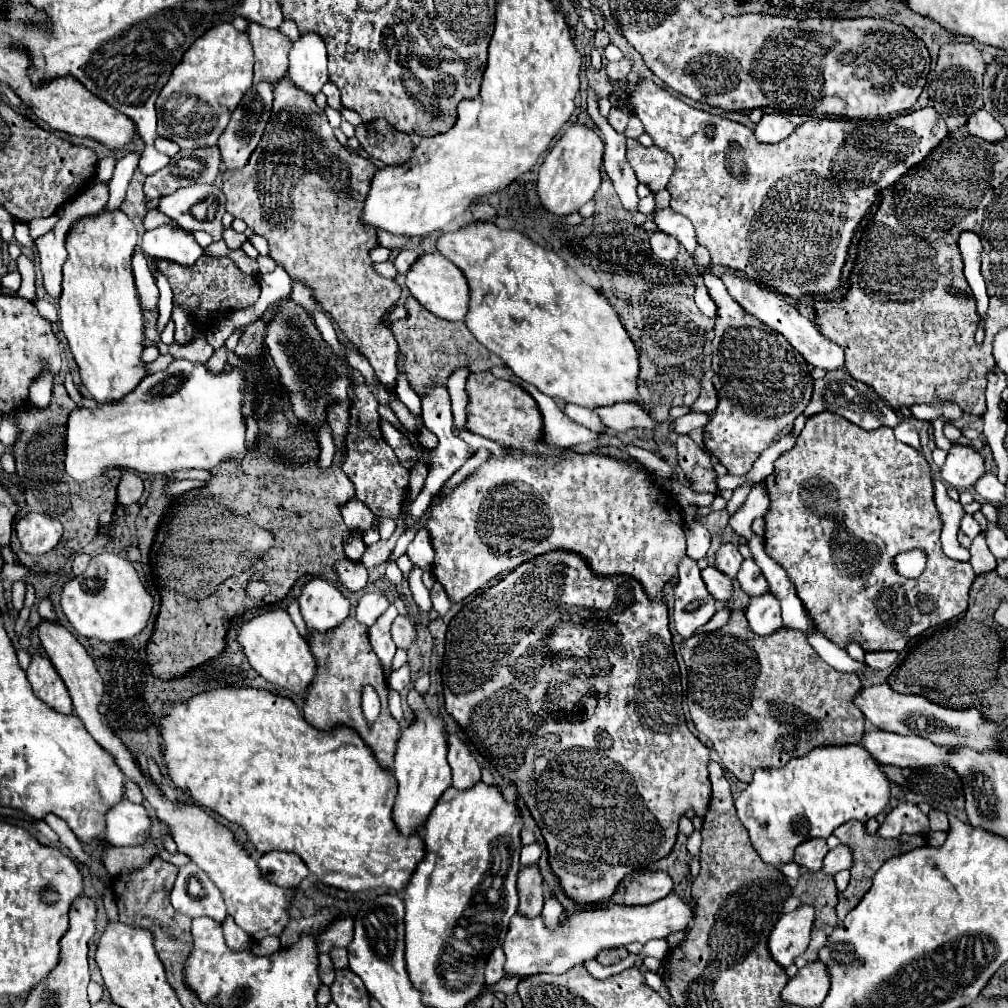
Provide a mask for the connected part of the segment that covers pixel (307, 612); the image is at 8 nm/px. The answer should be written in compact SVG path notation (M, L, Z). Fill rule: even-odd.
M310 578L298 598L302 618L308 628L328 632L342 624L350 614L348 598L324 578Z

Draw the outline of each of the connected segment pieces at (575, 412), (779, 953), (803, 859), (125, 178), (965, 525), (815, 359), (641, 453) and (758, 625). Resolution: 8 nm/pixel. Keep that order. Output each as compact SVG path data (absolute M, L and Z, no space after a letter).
M568 404L564 410L566 410L566 416L572 418L574 422L578 422L578 424L582 424L582 426L594 430L594 432L602 432L602 430L604 430L600 418L598 418L592 410L580 408L580 406L576 406L576 404Z
M798 906L790 914L782 914L768 936L768 950L776 964L788 968L796 956L800 956L810 942L814 922L814 910L810 906Z
M814 838L808 842L802 842L796 852L794 852L794 862L800 868L806 868L810 872L818 872L822 868L822 860L826 856L828 848L826 848L826 840L824 838Z
M128 150L124 154L124 158L118 160L114 176L112 176L110 184L108 184L110 186L110 200L108 200L108 204L104 206L102 212L114 212L114 210L120 208L120 204L124 200L124 194L126 194L126 186L128 186L128 182L132 178L132 172L138 166L138 160L140 160L140 152L136 152L136 150Z
M966 514L966 518L962 520L962 532L968 536L968 538L976 538L980 532L982 532L982 528L980 528L980 524L970 516L970 514Z
M710 268L716 276L720 276L730 292L730 296L752 316L760 318L764 324L768 324L770 328L778 330L782 336L786 336L786 340L804 356L804 360L816 368L824 368L824 370L837 370L844 368L845 354L842 348L838 348L832 340L824 338L818 328L814 326L814 322L810 322L808 318L800 316L798 310L794 306L790 306L786 302L784 296L770 292L770 290L762 290L758 288L756 282L750 282L746 278L742 278L742 274L730 274L730 272L718 272L718 268Z
M626 444L626 452L628 452L634 460L642 462L642 466L646 466L650 472L654 472L654 474L658 474L658 476L670 476L670 474L672 474L672 468L670 468L660 456L656 456L656 454L650 452L650 450L644 450L644 448L634 446L634 444Z
M772 592L752 596L746 608L746 618L750 622L750 628L760 636L768 636L784 626L780 618L780 602Z

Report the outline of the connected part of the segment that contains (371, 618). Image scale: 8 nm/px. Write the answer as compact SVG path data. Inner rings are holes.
M370 592L370 594L364 594L356 606L356 620L366 624L366 626L372 626L378 616L388 608L388 600L386 600L386 594L382 592Z

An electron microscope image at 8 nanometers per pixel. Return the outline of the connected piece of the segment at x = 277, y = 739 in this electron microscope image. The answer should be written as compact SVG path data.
M220 688L176 704L160 724L164 758L172 782L188 790L196 804L206 806L228 822L240 824L256 850L284 850L298 854L322 884L360 892L386 888L400 892L426 856L420 834L404 836L394 820L396 778L382 768L374 752L350 726L316 730L306 722L290 698L256 688Z

